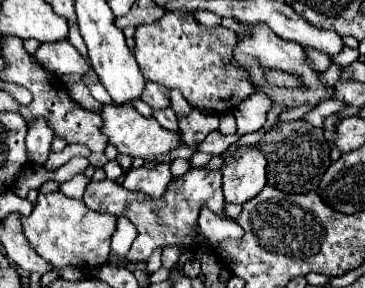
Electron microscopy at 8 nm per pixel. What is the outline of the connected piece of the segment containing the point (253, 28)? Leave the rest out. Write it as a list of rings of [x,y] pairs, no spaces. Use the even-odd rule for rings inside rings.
[[[240,23],[244,29],[246,29],[246,35],[238,39],[234,51],[232,51],[232,65],[238,67],[238,69],[244,69],[246,71],[246,81],[268,95],[268,99],[272,101],[272,105],[282,105],[284,109],[294,109],[294,107],[300,107],[300,105],[318,105],[326,99],[332,99],[334,97],[334,87],[328,87],[322,83],[320,79],[320,73],[312,69],[310,65],[310,59],[304,51],[302,45],[298,43],[292,43],[292,41],[286,41],[282,37],[278,37],[276,33],[272,33],[272,29],[264,23],[258,23],[258,25],[250,25],[250,23]],[[270,69],[276,69],[276,71],[282,71],[282,73],[288,73],[292,77],[296,77],[302,85],[300,87],[274,87],[268,83],[266,79],[266,73]]]

